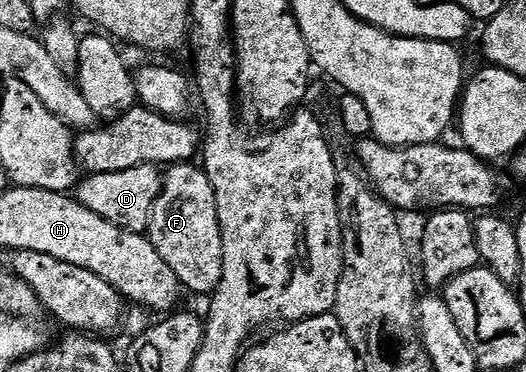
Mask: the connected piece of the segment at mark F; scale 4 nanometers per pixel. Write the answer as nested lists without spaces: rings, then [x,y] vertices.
[[[172,164],[164,172],[162,191],[151,210],[147,236],[177,275],[180,286],[204,297],[214,294],[224,269],[223,238],[217,221],[216,193],[200,166]]]

